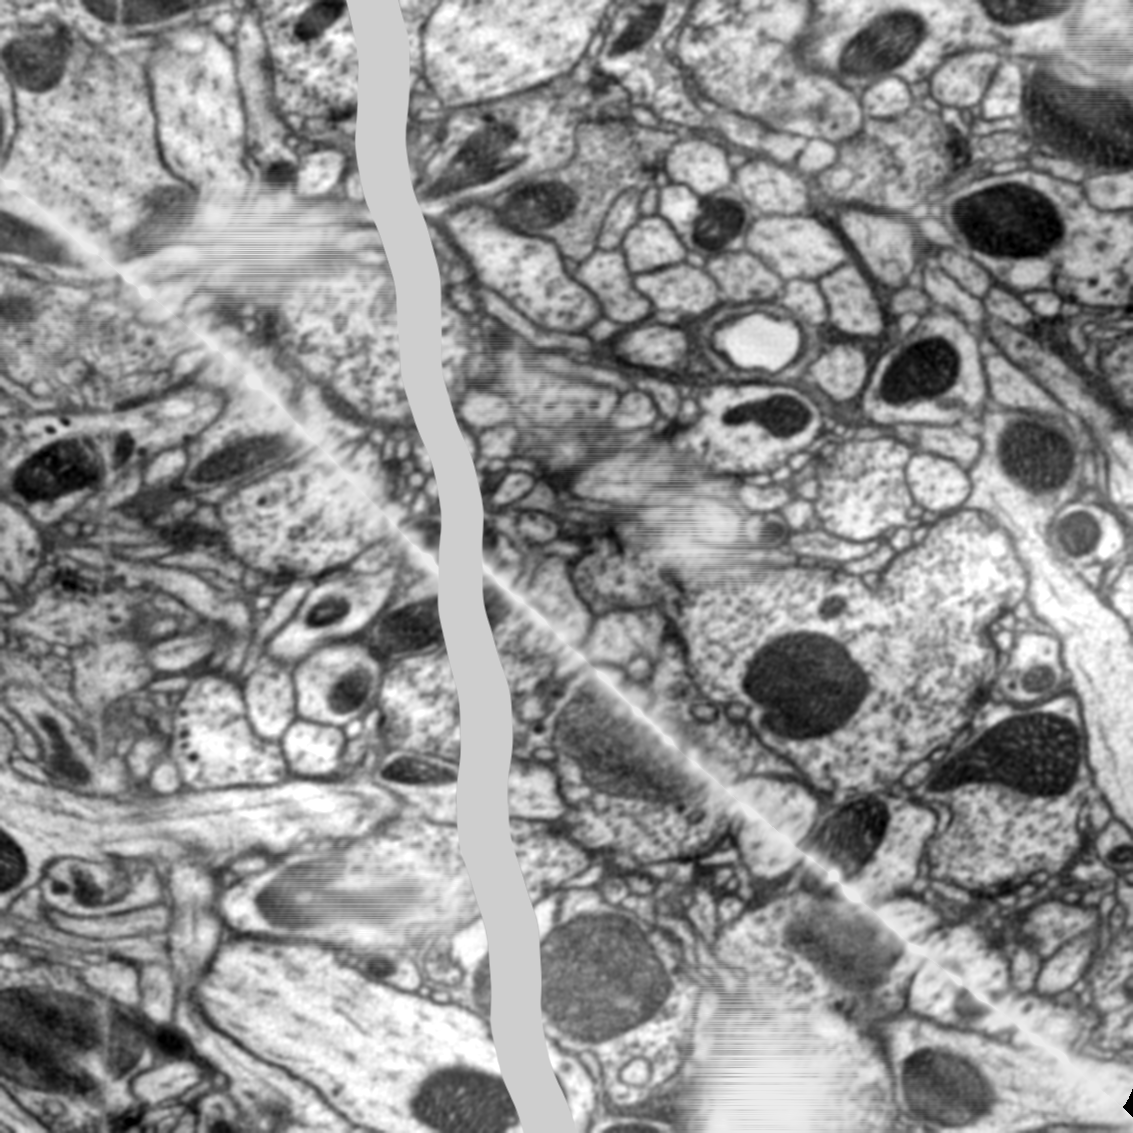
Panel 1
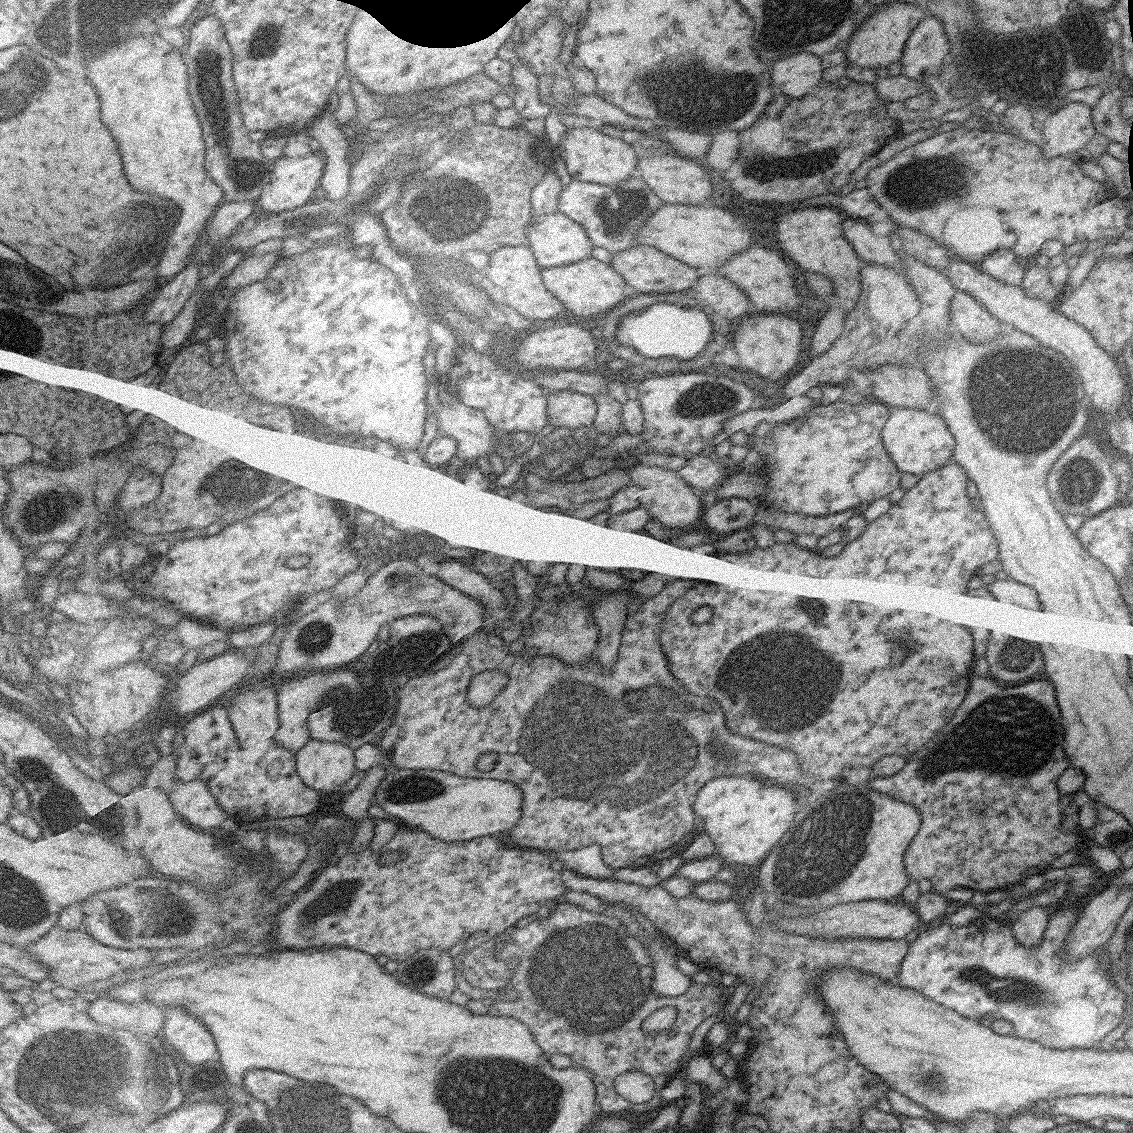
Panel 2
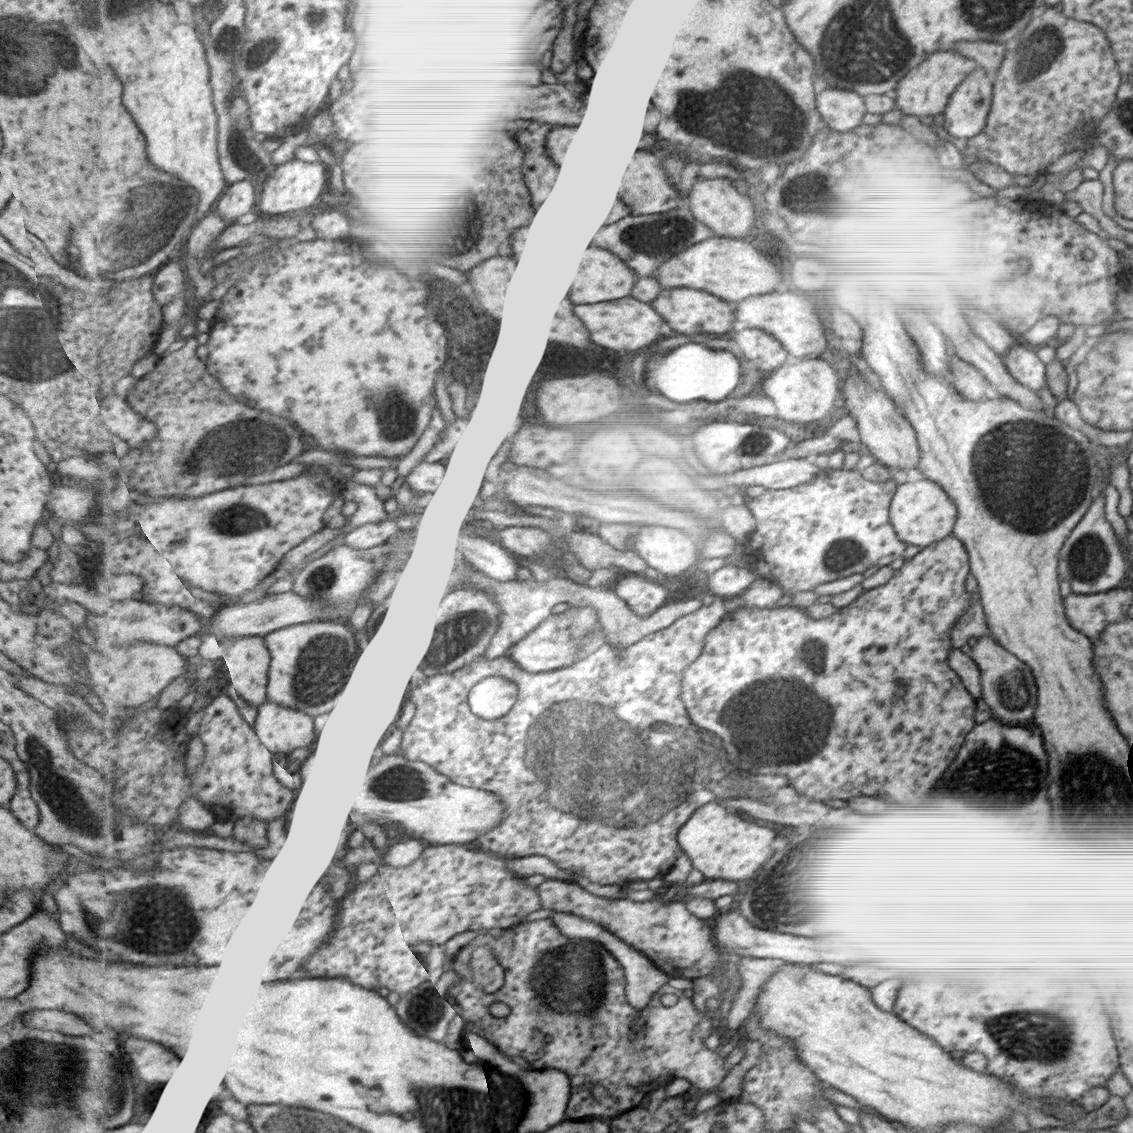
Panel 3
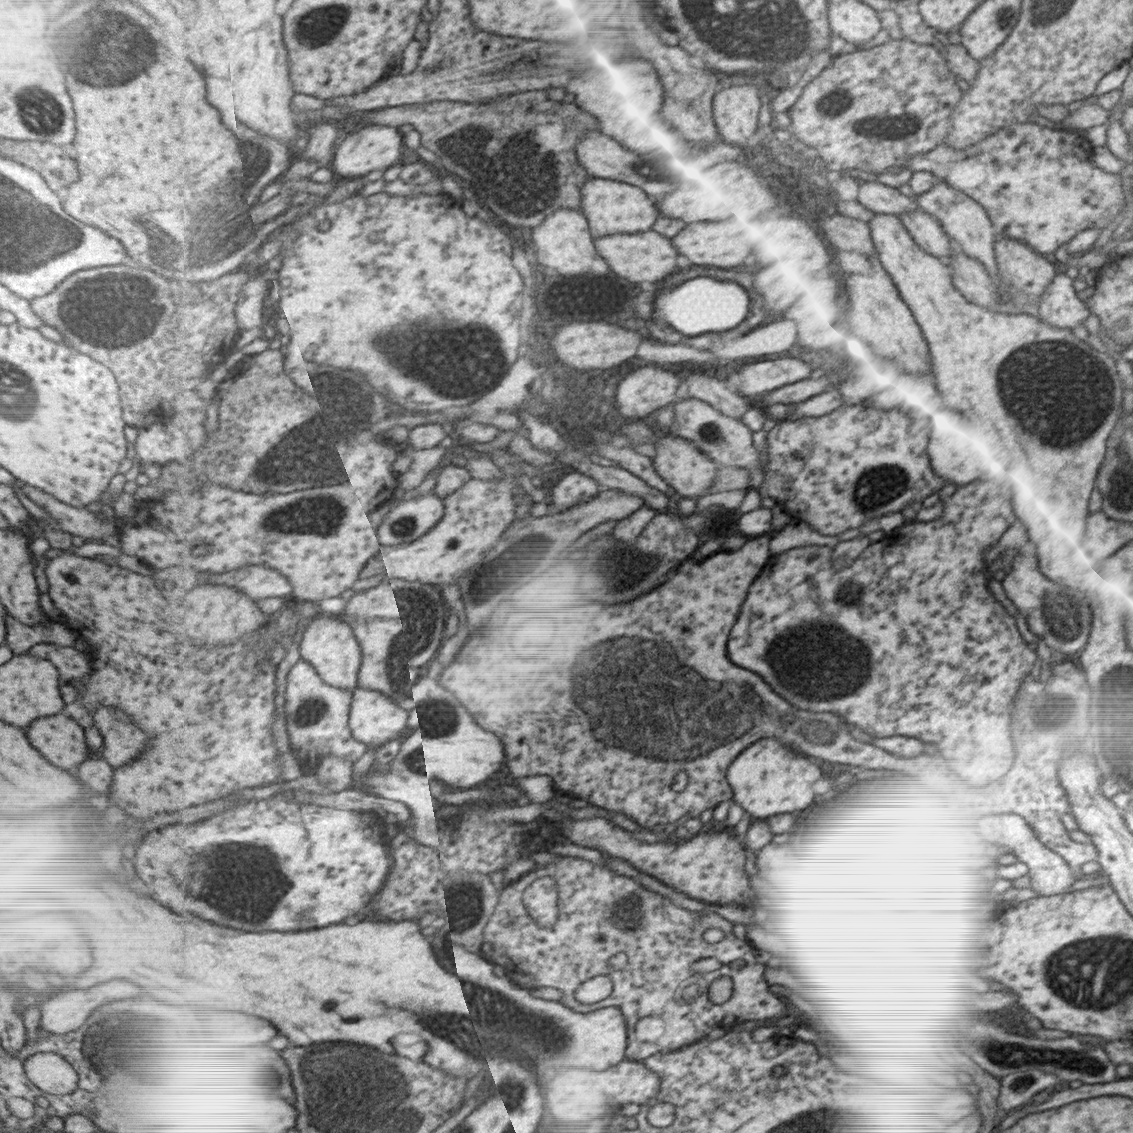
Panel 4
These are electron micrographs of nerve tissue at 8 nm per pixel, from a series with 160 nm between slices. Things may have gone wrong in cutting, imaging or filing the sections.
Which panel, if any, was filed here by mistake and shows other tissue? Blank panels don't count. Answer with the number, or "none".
none

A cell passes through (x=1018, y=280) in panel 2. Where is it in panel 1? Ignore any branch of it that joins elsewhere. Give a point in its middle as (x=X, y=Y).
(x=998, y=302)

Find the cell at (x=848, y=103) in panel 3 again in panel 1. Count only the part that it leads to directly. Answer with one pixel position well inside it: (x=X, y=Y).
(x=891, y=97)

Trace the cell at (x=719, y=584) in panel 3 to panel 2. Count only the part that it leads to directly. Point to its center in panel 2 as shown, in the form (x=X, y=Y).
(x=729, y=515)

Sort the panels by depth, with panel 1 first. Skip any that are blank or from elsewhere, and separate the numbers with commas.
1, 2, 3, 4

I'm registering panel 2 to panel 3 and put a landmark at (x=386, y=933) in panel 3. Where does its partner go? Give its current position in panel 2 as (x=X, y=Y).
(x=376, y=897)

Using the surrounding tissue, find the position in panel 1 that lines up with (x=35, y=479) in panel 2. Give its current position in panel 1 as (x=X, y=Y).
(x=57, y=435)

